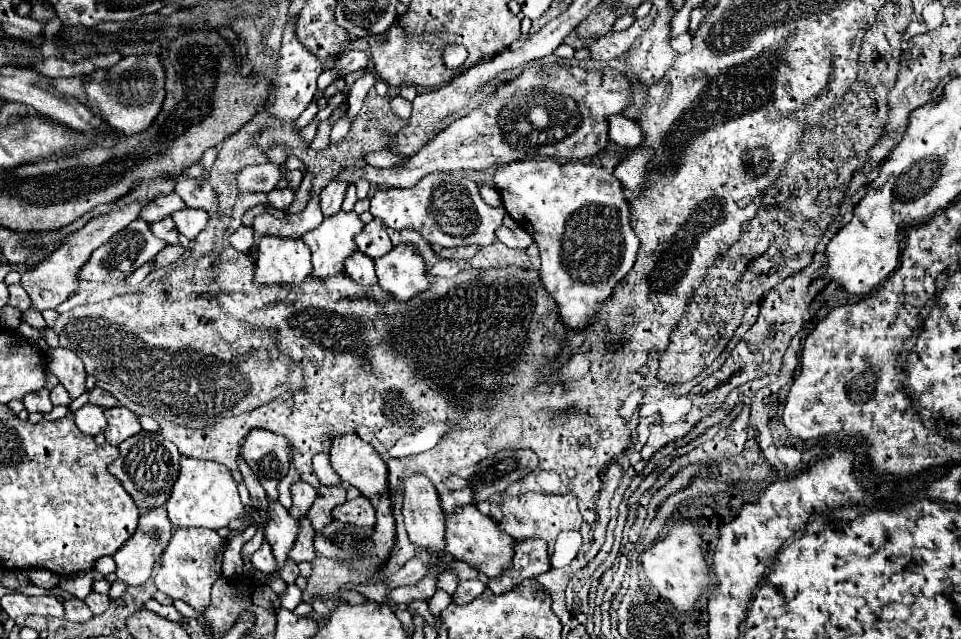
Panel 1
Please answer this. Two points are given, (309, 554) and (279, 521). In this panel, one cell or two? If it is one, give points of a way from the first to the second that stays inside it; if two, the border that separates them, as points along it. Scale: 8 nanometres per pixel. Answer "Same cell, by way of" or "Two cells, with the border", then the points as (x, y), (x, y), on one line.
Two cells, with the border (289, 559), (290, 551), (293, 549), (295, 540), (297, 540), (297, 536), (300, 532), (299, 521)

